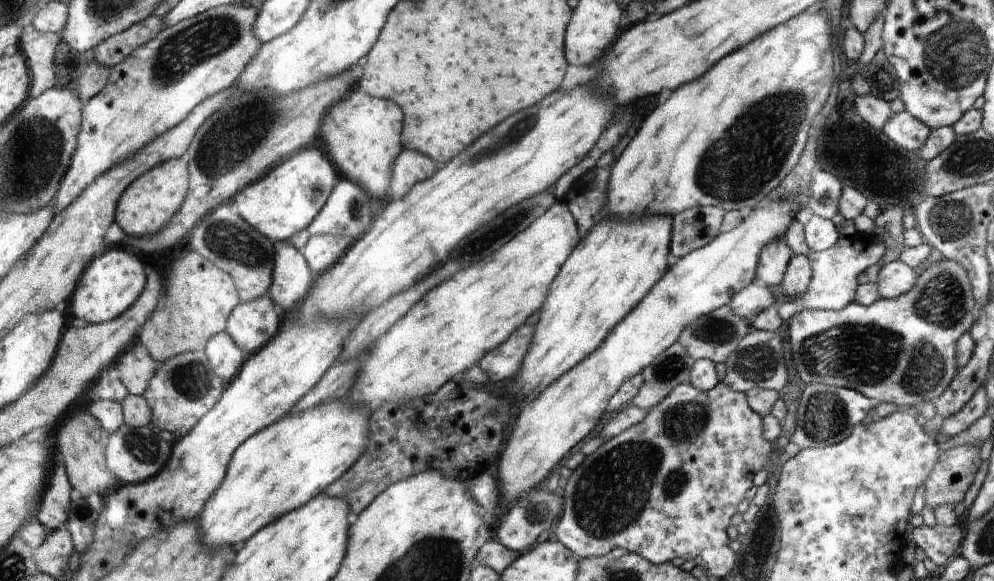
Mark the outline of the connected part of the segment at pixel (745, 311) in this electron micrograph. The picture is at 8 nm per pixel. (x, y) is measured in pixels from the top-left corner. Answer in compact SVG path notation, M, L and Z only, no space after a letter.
M752 282L735 294L729 305L736 314L740 315L740 318L745 318L751 323L760 313L775 303L776 295L772 294L770 287Z

